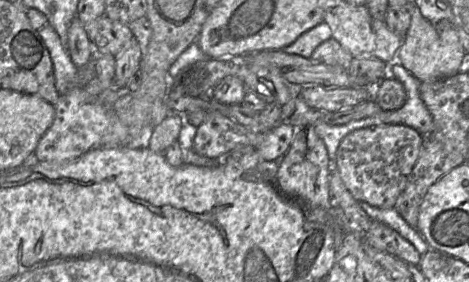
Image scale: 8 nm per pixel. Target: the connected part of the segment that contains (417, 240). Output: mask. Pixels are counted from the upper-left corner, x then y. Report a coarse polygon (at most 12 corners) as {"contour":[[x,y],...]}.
{"contour":[[360,206],[371,219],[391,227],[421,255],[430,247],[395,208]]}

